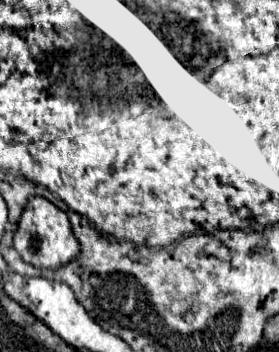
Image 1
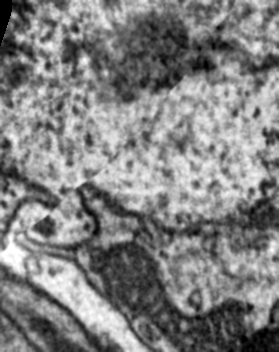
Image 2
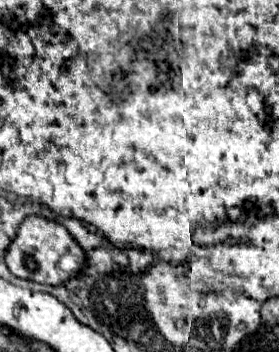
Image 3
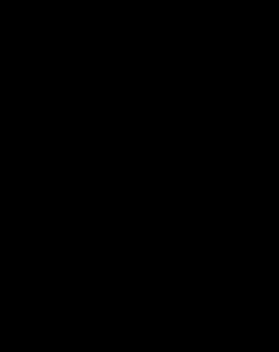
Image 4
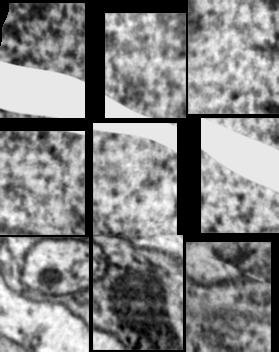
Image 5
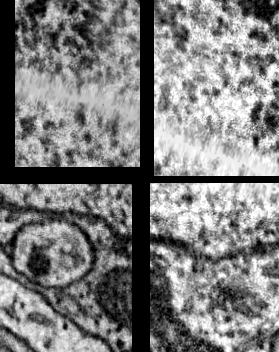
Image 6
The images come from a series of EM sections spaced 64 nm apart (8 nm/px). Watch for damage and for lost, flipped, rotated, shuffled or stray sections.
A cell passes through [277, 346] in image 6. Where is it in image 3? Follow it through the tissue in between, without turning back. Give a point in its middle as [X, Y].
[275, 312]

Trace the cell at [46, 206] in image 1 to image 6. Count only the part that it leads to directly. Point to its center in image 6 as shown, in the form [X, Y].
[38, 250]

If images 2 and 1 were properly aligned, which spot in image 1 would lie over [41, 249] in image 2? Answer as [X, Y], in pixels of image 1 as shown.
[32, 275]

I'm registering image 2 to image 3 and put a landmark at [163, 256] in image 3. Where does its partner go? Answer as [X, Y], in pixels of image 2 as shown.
[179, 229]

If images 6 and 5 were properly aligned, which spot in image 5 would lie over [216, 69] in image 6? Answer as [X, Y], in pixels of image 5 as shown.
[228, 60]

